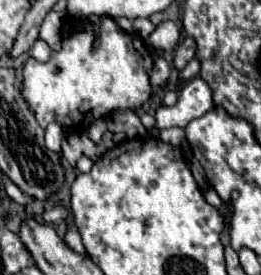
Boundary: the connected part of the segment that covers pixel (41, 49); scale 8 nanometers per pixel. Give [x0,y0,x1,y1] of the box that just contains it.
[32,40,50,62]

